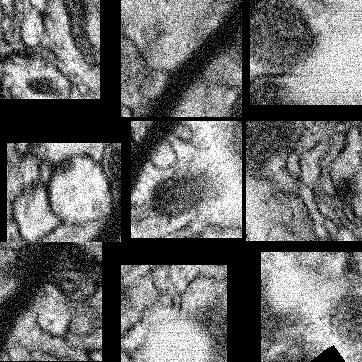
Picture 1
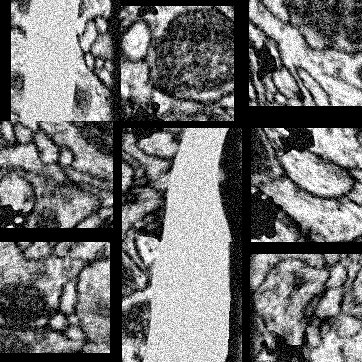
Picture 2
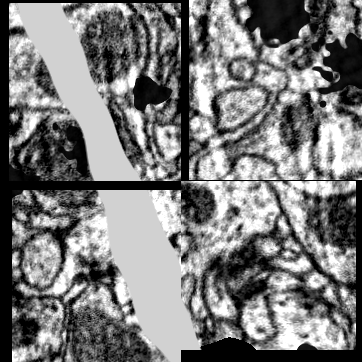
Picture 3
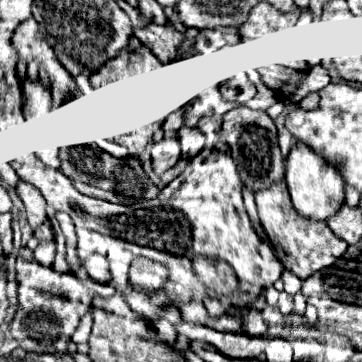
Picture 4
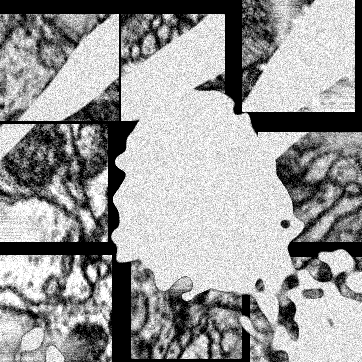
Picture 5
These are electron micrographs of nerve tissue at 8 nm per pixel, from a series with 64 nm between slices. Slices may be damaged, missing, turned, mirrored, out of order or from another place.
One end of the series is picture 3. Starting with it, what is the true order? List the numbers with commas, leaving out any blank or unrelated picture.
3, 1, 5, 2, 4

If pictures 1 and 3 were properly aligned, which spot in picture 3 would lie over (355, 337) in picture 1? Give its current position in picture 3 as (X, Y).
(19, 345)

